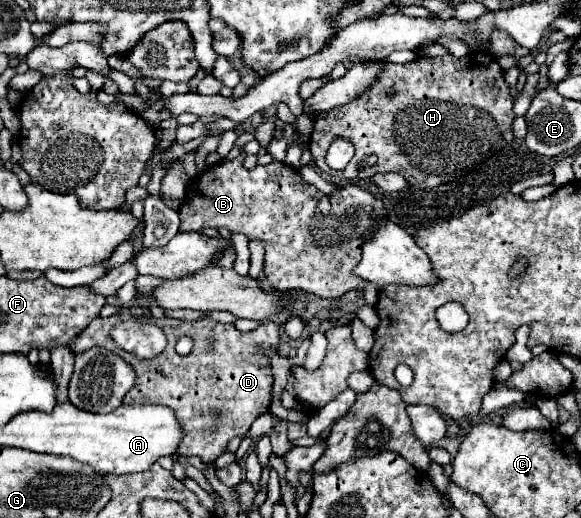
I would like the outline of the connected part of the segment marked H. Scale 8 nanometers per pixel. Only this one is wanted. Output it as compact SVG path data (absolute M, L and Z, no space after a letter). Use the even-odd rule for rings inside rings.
M450 52L444 54L444 56L436 56L436 58L418 58L418 60L412 60L412 62L406 62L406 64L392 64L392 62L386 62L384 66L384 72L380 74L378 78L378 84L372 86L372 90L368 90L368 94L362 94L360 98L348 102L348 104L342 104L342 106L336 106L334 110L328 110L328 112L318 112L318 114L312 114L314 116L314 128L312 128L312 134L310 134L310 152L312 152L312 162L326 174L334 176L334 178L340 178L340 180L354 180L354 178L370 178L372 174L376 172L396 172L404 178L408 178L408 184L412 188L420 188L420 190L426 190L426 188L434 188L438 184L444 184L444 182L452 182L452 178L460 178L460 174L466 174L474 164L490 158L494 152L502 150L506 144L512 142L512 122L514 122L514 112L512 112L512 96L510 96L510 90L502 78L502 68L496 60L496 56L492 56L490 52L470 52L468 56L464 58L454 58ZM334 136L346 136L354 148L356 148L356 154L354 158L350 160L350 164L344 168L344 170L332 170L328 164L326 164L326 150L330 146L330 142L334 140ZM368 156L378 156L378 162L374 166L366 166L366 168L360 168L362 162L368 158Z

